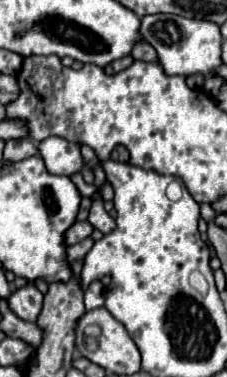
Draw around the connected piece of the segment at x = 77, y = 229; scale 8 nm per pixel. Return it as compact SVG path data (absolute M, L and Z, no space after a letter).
M85 220L85 222L75 222L75 224L67 230L67 244L71 246L71 244L81 242L83 238L91 236L93 230L95 230L95 228L89 224L89 220Z

